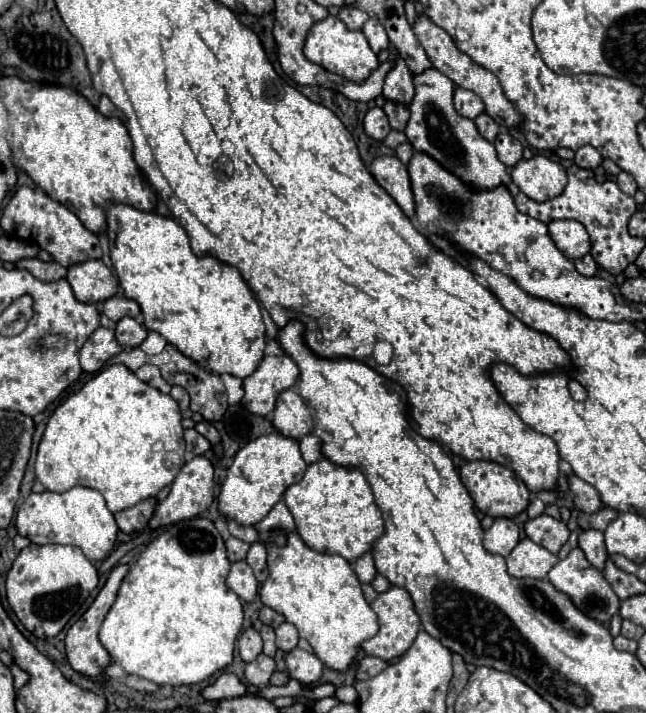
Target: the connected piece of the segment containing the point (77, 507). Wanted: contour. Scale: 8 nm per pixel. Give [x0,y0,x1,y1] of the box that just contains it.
[17,487,117,561]

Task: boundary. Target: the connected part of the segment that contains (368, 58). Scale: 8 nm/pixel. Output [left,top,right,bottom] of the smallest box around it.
[305,15,379,83]

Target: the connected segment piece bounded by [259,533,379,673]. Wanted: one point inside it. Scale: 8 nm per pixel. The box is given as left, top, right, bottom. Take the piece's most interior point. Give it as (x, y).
(318, 593)

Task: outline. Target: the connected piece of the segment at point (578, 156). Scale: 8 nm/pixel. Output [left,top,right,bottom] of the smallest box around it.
[575,145,603,169]

